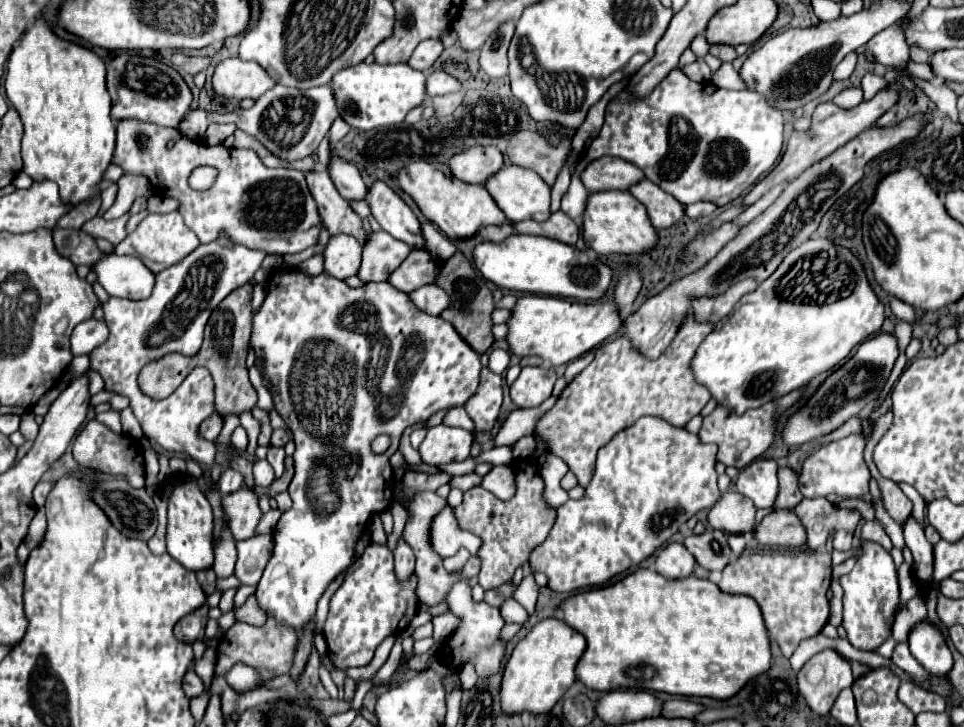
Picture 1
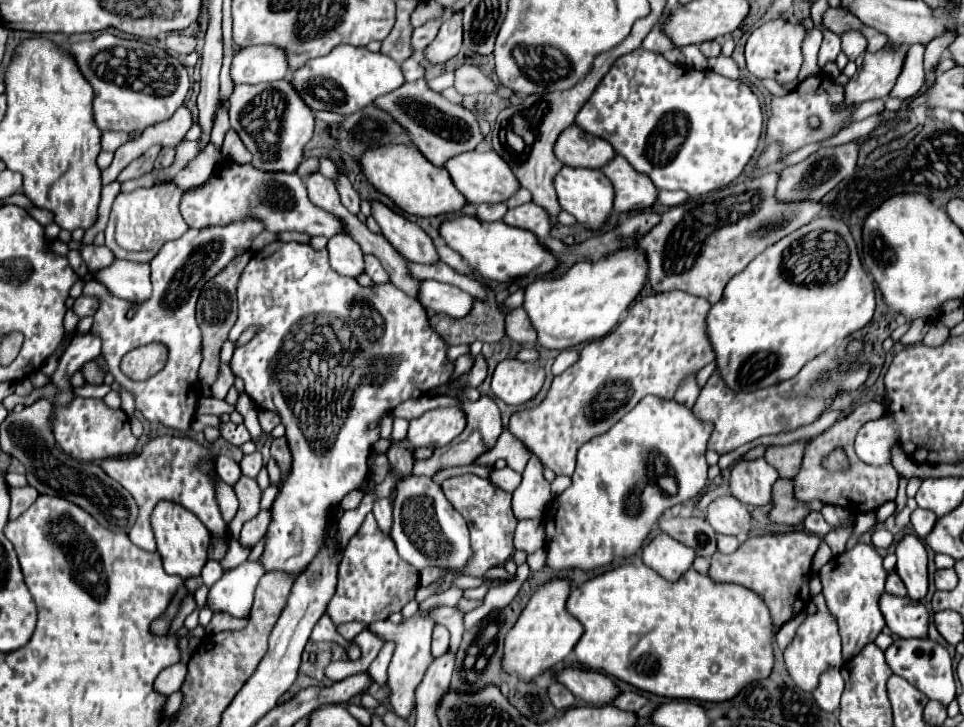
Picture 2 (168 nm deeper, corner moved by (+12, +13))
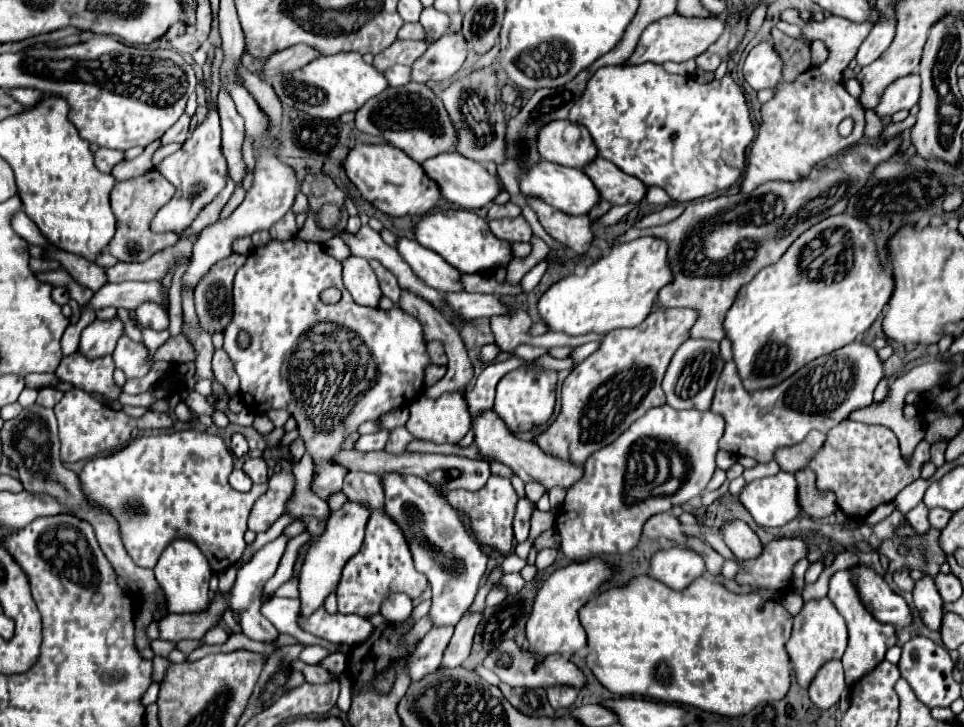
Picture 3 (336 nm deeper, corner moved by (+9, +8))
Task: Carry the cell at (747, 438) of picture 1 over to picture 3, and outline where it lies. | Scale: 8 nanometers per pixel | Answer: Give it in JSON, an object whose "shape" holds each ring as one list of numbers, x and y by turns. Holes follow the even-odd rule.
{"shape":[[852,342,828,356,812,360,812,364,794,372,792,378,780,382,776,388,764,388,748,392,736,372,734,362,726,362,718,380,716,396,712,400,712,412,726,420,720,448,734,456,750,456,756,462,774,460,774,452,784,446,794,446,806,438,810,430,828,432,854,410,872,404,874,388,882,378,882,362,876,350,868,344],[844,370,844,384,842,384]]}

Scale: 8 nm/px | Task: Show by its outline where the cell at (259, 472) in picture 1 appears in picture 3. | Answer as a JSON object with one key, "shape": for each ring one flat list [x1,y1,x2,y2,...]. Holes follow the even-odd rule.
{"shape":[[250,458,244,462,244,468,242,468,254,484,260,484,260,482,266,482,268,480,268,466,262,458]]}

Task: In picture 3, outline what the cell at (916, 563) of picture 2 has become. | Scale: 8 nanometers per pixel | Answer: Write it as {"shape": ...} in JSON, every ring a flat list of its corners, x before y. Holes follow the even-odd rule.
{"shape":[[924,576,922,580,916,582,914,606,918,608,924,626,934,630,934,632,940,632,940,624,942,624,942,616,944,616,942,604,944,602,942,602,942,598,940,598,930,576]]}

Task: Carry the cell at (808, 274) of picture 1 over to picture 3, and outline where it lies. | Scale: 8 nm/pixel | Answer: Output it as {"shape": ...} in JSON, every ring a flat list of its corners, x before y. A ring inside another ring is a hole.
{"shape":[[836,214,818,222,806,230,776,264,760,270,756,280,748,282,740,290,736,302,726,314,724,328,726,336,732,340,734,362,744,388,754,392,758,388,776,386,814,358,826,356,828,352,854,342,872,326,882,308,888,304,892,292,894,278,890,272,884,272,878,260,872,228,868,228,864,220,856,220,848,214]]}

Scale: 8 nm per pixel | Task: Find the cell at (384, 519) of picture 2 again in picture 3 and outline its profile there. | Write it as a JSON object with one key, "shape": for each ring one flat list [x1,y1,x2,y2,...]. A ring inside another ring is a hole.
{"shape":[[348,472,344,478,342,492,348,496,348,500,366,504,370,510,384,508,384,490,380,484,380,478,368,472]]}

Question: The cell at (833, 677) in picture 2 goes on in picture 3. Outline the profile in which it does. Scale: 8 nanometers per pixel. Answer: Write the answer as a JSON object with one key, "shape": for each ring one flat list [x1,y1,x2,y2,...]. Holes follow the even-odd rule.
{"shape":[[828,660,828,664,824,664,824,668,820,668,820,672,814,676,812,684,808,686,808,692,810,692,810,700,820,710,828,710,830,706,838,704,844,688,846,688,846,682,842,672,842,662]]}

